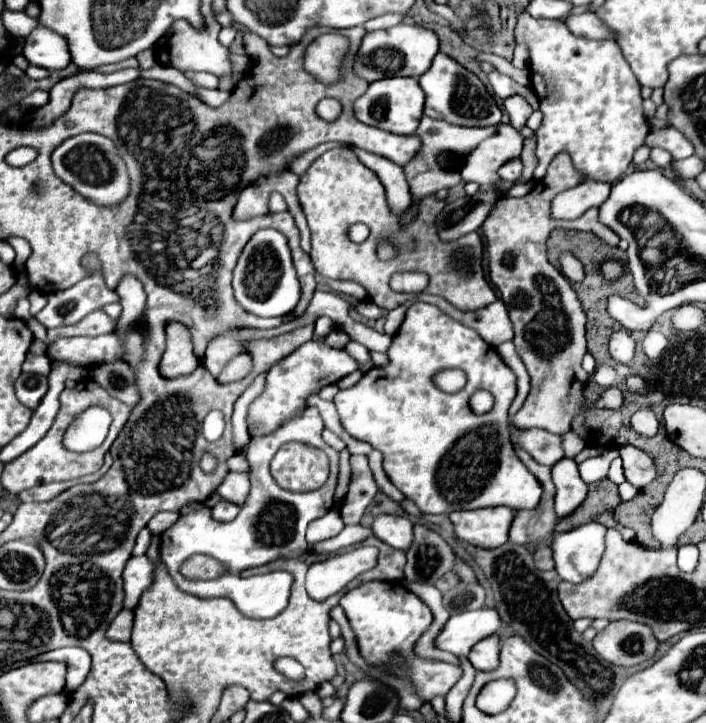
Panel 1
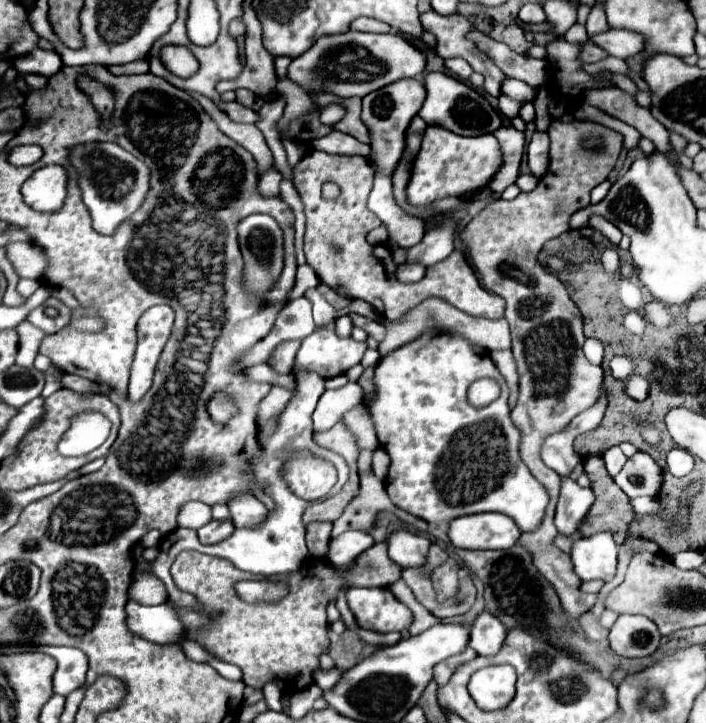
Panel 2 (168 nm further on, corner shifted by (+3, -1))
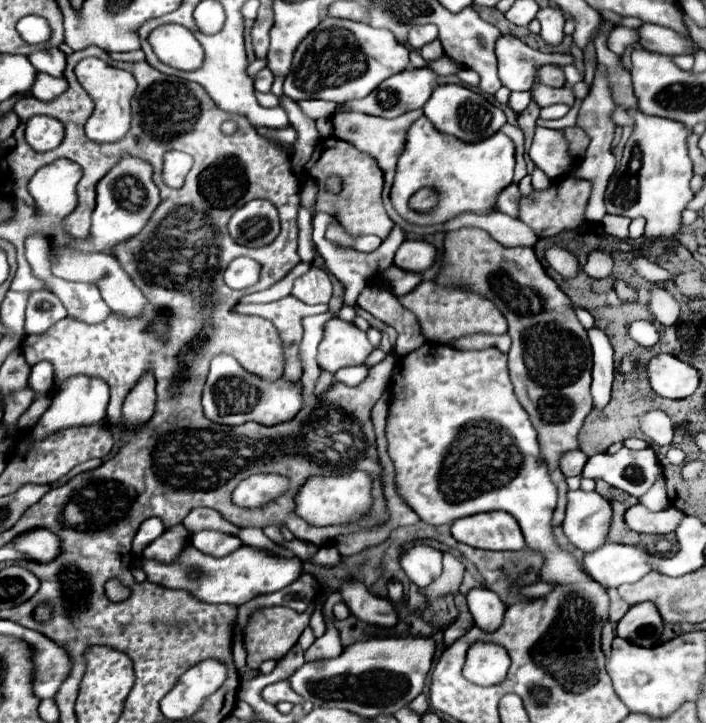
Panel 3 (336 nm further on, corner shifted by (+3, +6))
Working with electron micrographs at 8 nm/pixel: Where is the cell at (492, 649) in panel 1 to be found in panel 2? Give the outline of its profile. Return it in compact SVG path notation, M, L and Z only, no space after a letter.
M481 611L471 625L469 645L477 651L477 655L495 655L505 635L507 629L503 627L503 623L495 619L495 615L491 615L489 611Z

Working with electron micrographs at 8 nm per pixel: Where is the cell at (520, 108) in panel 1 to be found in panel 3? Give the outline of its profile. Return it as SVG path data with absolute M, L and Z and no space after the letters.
M501 36L495 46L499 60L499 80L509 90L529 90L535 76L535 64L573 64L571 54L543 54L529 48L515 36Z

